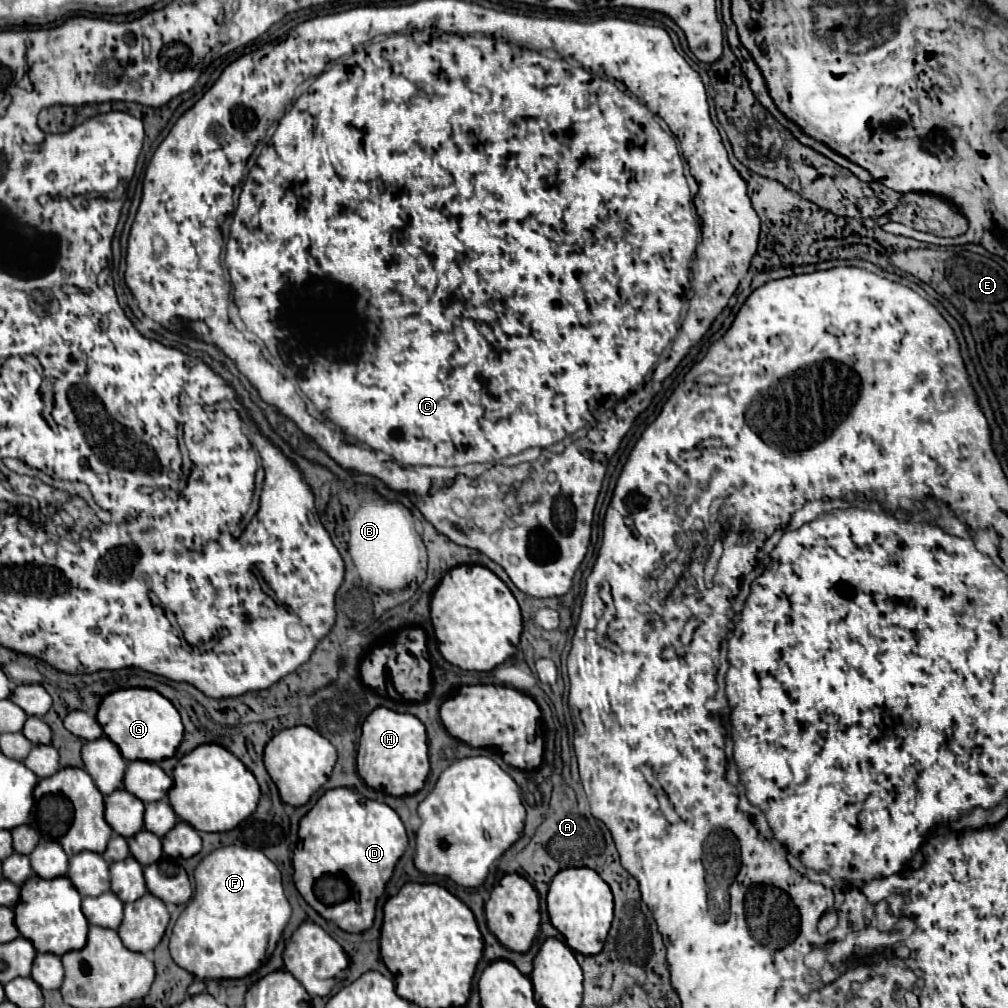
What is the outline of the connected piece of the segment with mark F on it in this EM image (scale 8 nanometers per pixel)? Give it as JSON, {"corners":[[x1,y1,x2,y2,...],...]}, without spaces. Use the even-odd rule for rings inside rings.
{"corners":[[241,846,217,848,205,856,195,868,195,896,175,922,169,950,175,964,185,968,197,978,245,978,255,972,269,956,267,942,271,942,271,930,283,930,287,926,287,898,281,886,281,872,259,850]]}

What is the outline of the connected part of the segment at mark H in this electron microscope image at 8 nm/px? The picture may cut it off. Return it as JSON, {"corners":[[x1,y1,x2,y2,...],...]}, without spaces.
{"corners":[[375,708,363,722,363,734,357,748,357,772,367,786,391,796,419,792,429,774,425,726,413,714]]}

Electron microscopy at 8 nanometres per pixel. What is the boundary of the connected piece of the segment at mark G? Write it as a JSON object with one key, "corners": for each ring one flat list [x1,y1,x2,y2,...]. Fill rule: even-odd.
{"corners":[[127,688,105,696,97,710,97,722,105,736,119,746,125,760,159,762,171,758,183,736,183,724,175,706,149,688]]}

